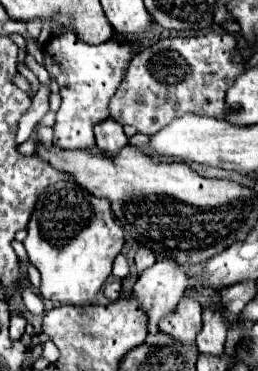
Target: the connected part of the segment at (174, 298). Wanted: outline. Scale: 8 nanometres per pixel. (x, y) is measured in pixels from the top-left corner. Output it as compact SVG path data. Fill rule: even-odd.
M158 260L152 268L142 272L132 288L132 298L148 314L148 334L158 334L160 320L174 312L184 290L188 276L172 260Z

